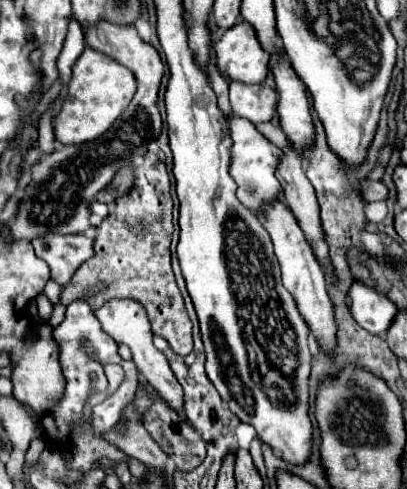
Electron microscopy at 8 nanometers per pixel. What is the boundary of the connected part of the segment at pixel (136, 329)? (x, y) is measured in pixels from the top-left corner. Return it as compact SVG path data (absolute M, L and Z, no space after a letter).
M112 299L108 303L104 303L100 309L96 309L96 319L100 321L102 329L116 341L122 345L128 345L132 351L132 359L140 371L140 375L148 381L148 385L152 385L152 389L156 391L156 395L178 415L184 413L184 393L182 387L178 383L178 379L174 377L166 357L162 351L158 351L152 343L152 331L150 331L150 319L146 315L146 309L134 301L134 299Z

